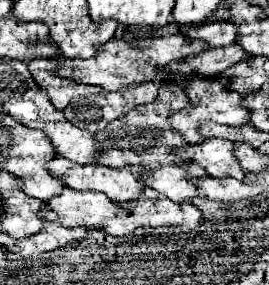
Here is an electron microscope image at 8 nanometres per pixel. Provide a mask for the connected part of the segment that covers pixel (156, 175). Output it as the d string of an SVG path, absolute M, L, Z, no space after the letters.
M179 165L151 169L151 177L141 175L141 181L145 181L147 187L163 193L165 197L169 197L175 203L185 203L199 195L197 187L189 181L187 169L179 167Z

